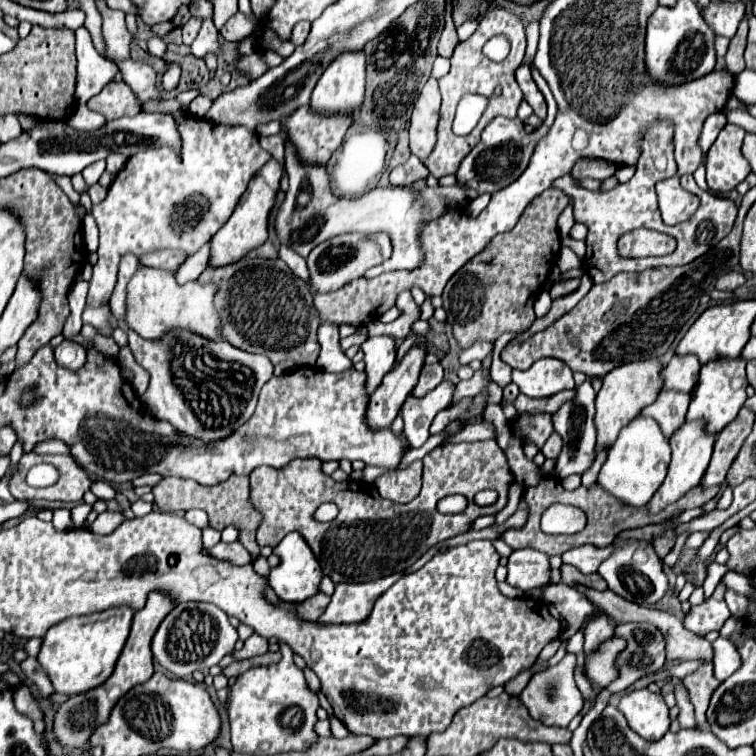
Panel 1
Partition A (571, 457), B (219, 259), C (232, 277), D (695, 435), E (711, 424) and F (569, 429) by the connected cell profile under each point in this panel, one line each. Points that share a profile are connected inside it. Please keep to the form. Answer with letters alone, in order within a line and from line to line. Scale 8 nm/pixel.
A F
B
C
D
E

